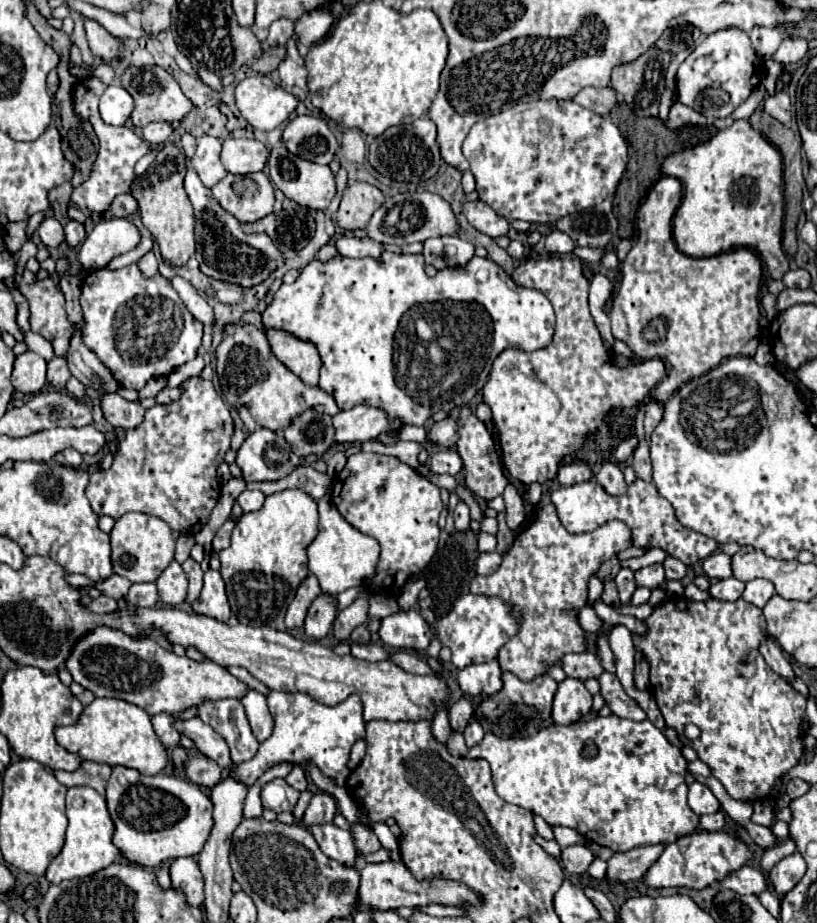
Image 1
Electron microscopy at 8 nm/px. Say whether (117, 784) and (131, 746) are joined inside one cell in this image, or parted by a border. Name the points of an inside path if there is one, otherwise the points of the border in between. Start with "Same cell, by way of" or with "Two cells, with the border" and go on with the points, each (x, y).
Two cells, with the border (112, 768), (117, 766), (129, 767), (147, 776), (157, 775), (162, 772)

